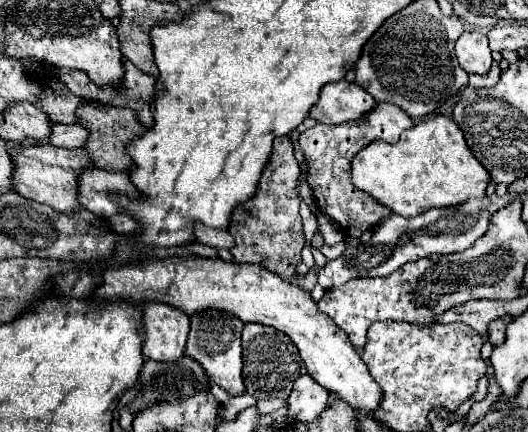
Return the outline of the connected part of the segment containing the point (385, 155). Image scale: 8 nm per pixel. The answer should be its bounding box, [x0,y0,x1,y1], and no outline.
[352,115,490,217]

